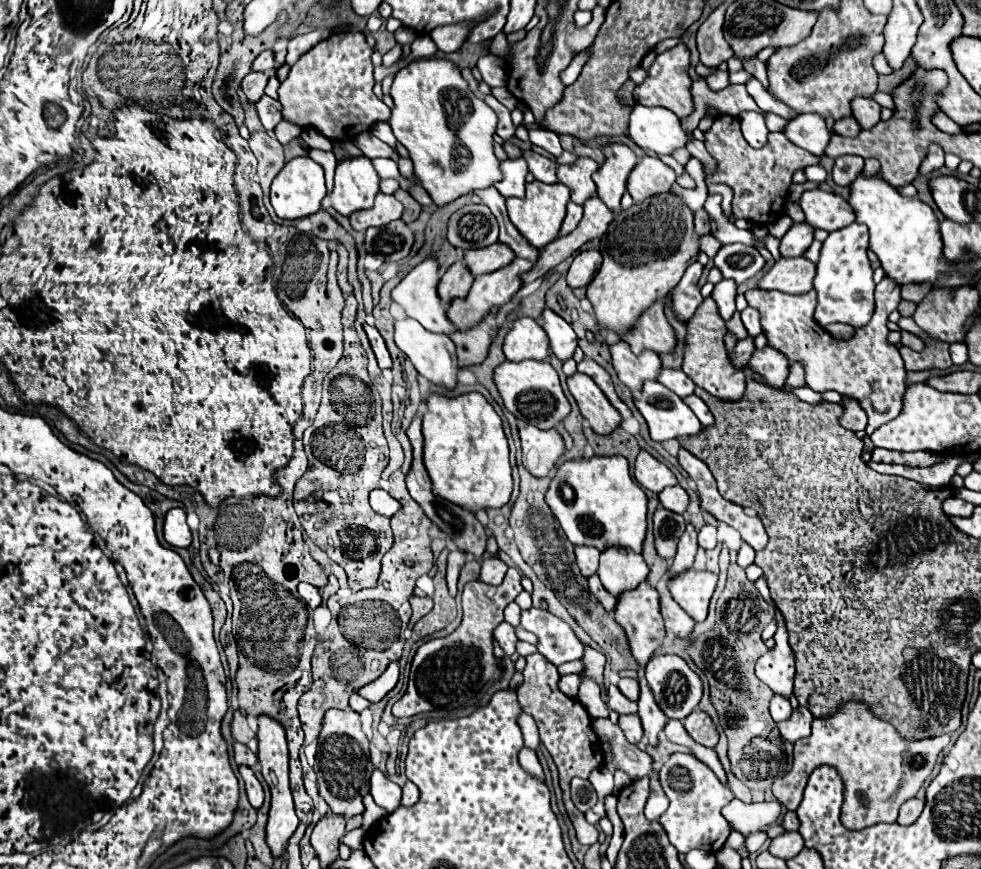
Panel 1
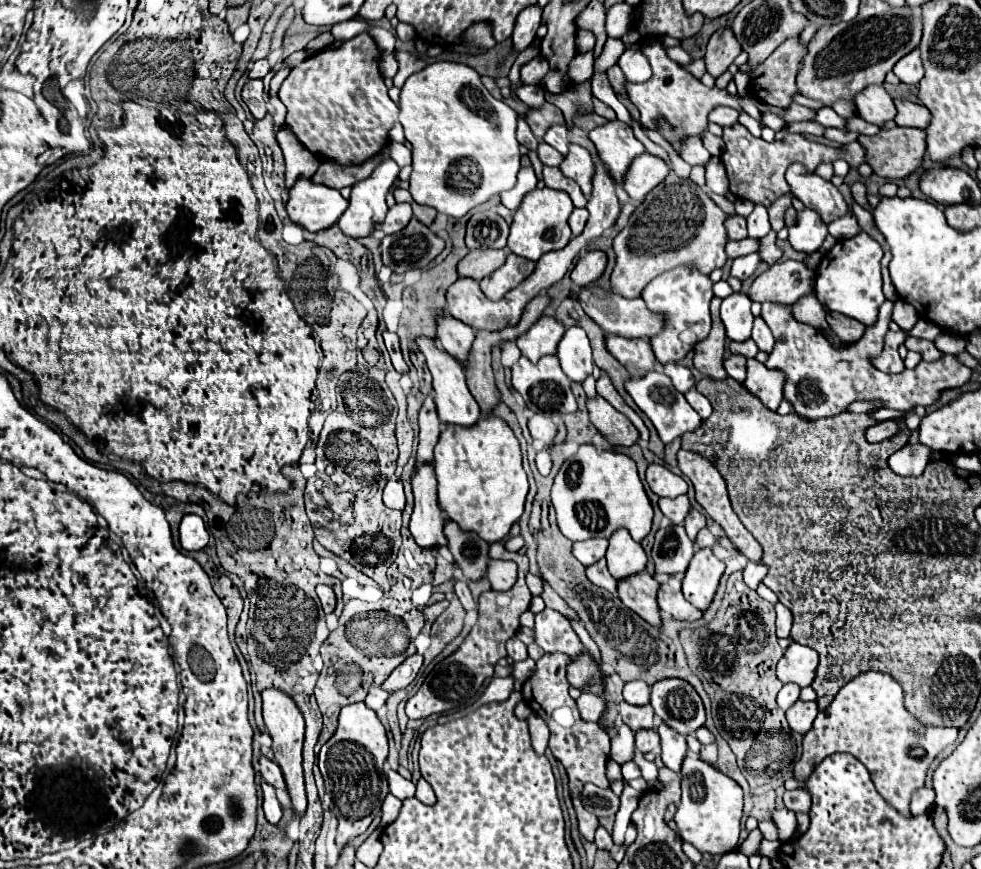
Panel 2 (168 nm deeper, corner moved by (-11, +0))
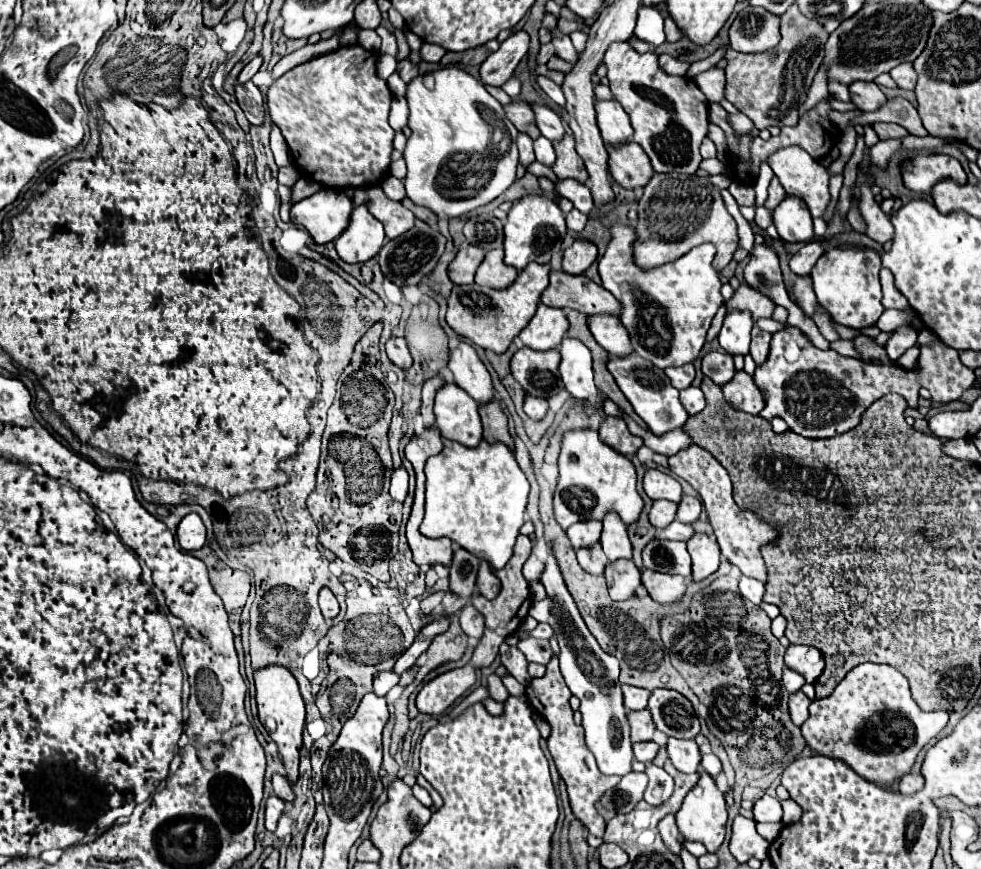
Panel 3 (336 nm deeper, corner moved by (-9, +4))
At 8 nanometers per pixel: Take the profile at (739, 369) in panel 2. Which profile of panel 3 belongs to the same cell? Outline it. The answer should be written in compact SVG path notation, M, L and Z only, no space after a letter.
M710 352L702 358L702 372L710 376L716 384L726 384L732 380L736 368L734 360L730 354L720 354L720 352Z

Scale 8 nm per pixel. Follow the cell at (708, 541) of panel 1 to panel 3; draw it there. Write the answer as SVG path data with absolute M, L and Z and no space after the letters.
M674 520L670 526L666 526L658 538L672 538L672 540L690 540L690 536L694 536L694 528L688 524L682 524L680 520Z

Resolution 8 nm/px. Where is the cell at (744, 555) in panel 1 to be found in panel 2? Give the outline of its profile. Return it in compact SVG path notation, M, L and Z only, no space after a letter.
M748 562L748 566L744 568L744 582L748 588L756 590L760 586L760 582L764 580L764 576L766 576L766 566L762 562L758 562L758 564Z

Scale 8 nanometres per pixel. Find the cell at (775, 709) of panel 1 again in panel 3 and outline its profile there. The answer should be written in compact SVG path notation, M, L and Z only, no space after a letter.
M784 668L782 682L784 682L784 688L786 688L790 694L798 692L798 690L806 684L806 682L804 682L804 678L802 678L800 674L794 674L794 670L788 670L788 668Z

